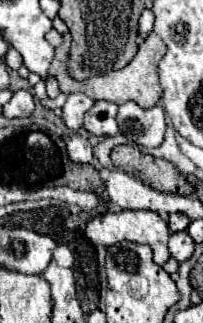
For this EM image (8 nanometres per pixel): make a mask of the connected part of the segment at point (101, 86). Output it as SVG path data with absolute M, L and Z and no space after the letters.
M151 31L141 43L139 43L139 51L137 55L133 57L133 61L129 65L125 65L123 69L119 71L111 71L107 75L97 75L97 77L91 77L87 81L75 81L69 77L67 73L67 55L69 55L69 45L71 45L71 35L65 33L63 35L63 43L59 47L55 47L55 57L51 61L51 67L49 67L49 77L55 77L59 81L59 89L65 91L65 93L87 93L91 99L95 101L109 101L109 103L127 103L127 101L135 101L143 107L151 107L151 105L157 105L159 99L161 99L161 85L159 85L159 77L157 77L157 63L159 59L163 57L163 53L167 51L167 47L163 45L161 37Z

